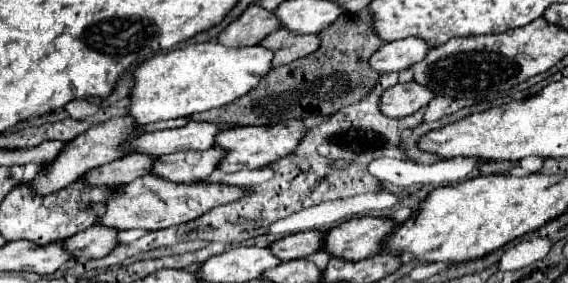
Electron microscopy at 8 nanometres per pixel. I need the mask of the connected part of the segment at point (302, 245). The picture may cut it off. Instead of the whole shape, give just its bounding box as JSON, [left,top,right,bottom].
[268,231,324,261]

